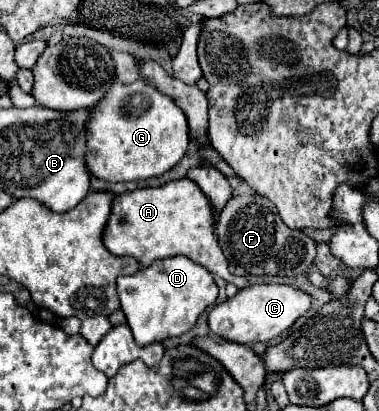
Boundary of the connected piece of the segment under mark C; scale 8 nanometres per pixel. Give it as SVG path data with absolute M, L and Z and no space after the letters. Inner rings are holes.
M258 284L242 288L234 298L218 304L208 314L208 326L216 336L224 340L252 346L254 342L268 342L286 332L298 318L308 314L312 296L284 284Z

